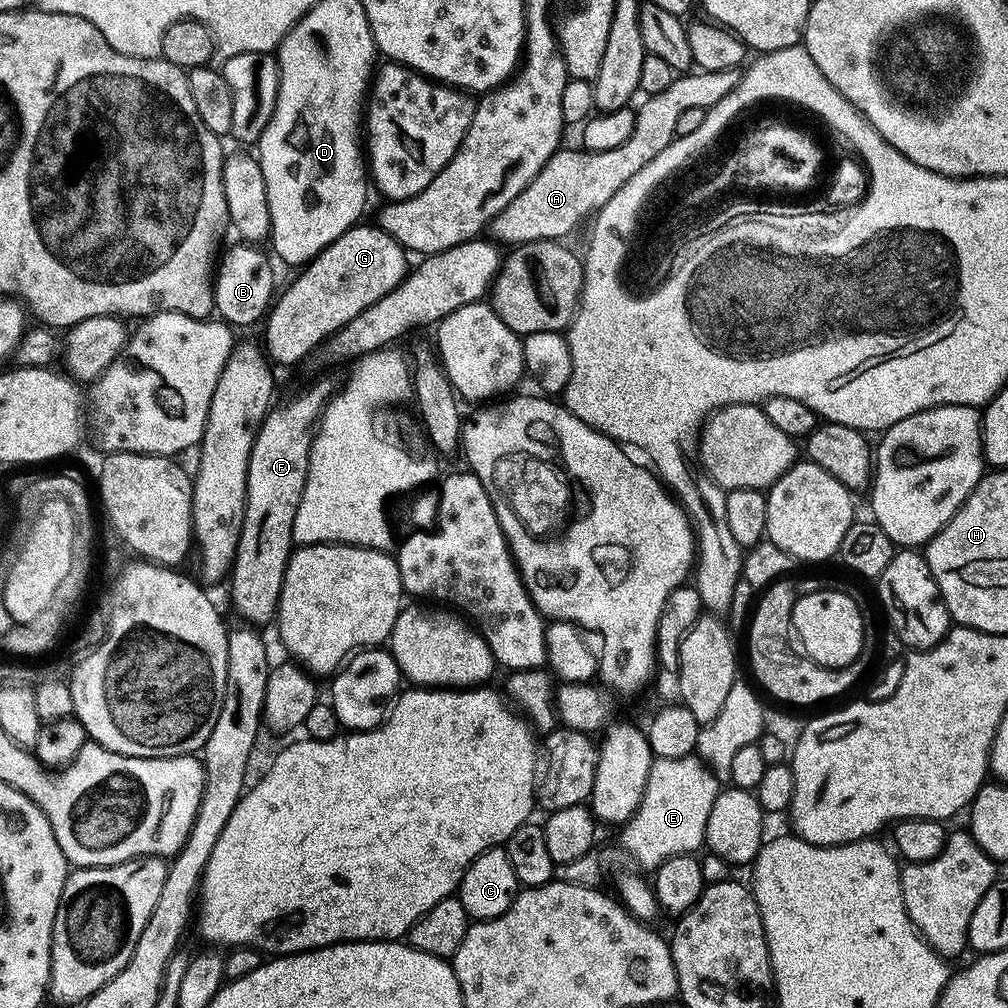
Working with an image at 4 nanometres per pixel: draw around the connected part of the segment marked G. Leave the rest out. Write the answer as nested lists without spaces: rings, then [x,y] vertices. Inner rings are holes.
[[[357,226],[342,234],[342,238],[338,238],[321,256],[316,257],[301,271],[304,273],[285,290],[284,297],[280,296],[275,301],[266,320],[266,325],[268,324],[266,355],[273,365],[281,364],[284,368],[292,368],[295,364],[302,363],[316,347],[319,349],[348,323],[354,322],[363,311],[369,310],[375,303],[382,301],[382,298],[386,298],[409,276],[410,256],[404,247],[378,226],[364,227]]]

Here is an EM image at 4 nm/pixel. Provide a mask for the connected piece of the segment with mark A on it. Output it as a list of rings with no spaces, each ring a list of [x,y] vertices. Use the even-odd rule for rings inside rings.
[[[741,67],[730,71],[692,72],[677,77],[670,88],[645,99],[646,102],[637,111],[634,134],[618,150],[590,153],[578,148],[560,149],[527,190],[512,201],[506,211],[495,217],[488,228],[491,239],[511,246],[566,240],[586,218],[591,219],[604,209],[636,174],[673,143],[677,138],[680,116],[691,108],[709,111],[736,90],[743,78]]]

